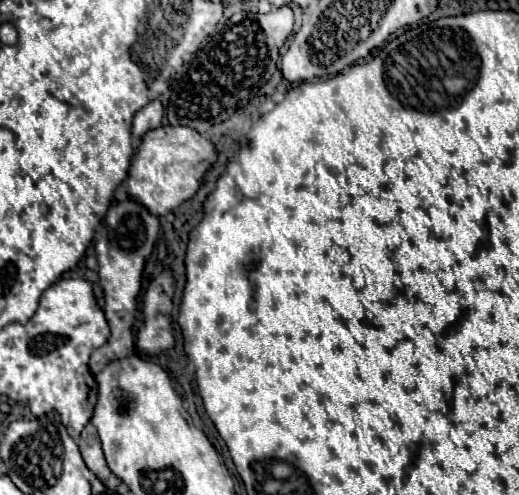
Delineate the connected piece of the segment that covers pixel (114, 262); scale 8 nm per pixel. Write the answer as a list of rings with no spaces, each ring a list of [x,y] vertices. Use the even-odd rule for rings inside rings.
[[[123,198],[113,202],[105,220],[97,228],[95,252],[99,262],[99,278],[105,290],[105,318],[109,322],[111,336],[101,348],[93,350],[91,354],[89,370],[93,374],[101,372],[109,360],[135,352],[133,334],[131,334],[131,324],[135,320],[135,310],[137,310],[135,300],[141,290],[141,272],[157,240],[157,232],[159,232],[157,216],[153,216],[143,204],[135,202],[133,198]]]

